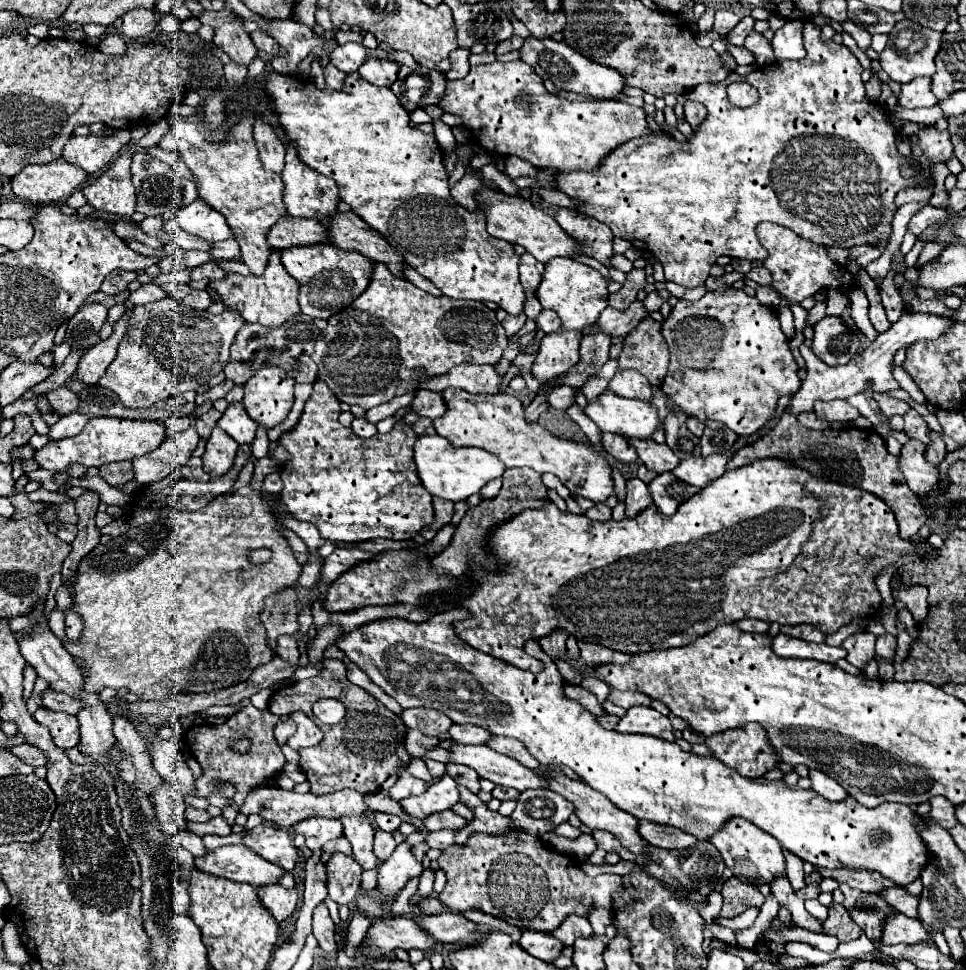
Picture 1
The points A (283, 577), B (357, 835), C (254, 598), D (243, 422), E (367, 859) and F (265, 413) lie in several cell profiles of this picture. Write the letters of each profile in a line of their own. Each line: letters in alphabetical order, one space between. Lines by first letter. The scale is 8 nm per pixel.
A C
B E
D
F

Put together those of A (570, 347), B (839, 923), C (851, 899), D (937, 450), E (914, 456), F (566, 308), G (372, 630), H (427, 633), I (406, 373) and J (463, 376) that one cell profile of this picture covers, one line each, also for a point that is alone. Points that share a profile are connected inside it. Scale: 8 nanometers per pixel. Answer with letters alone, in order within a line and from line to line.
A
B
C
D
E
F
G H
I
J

